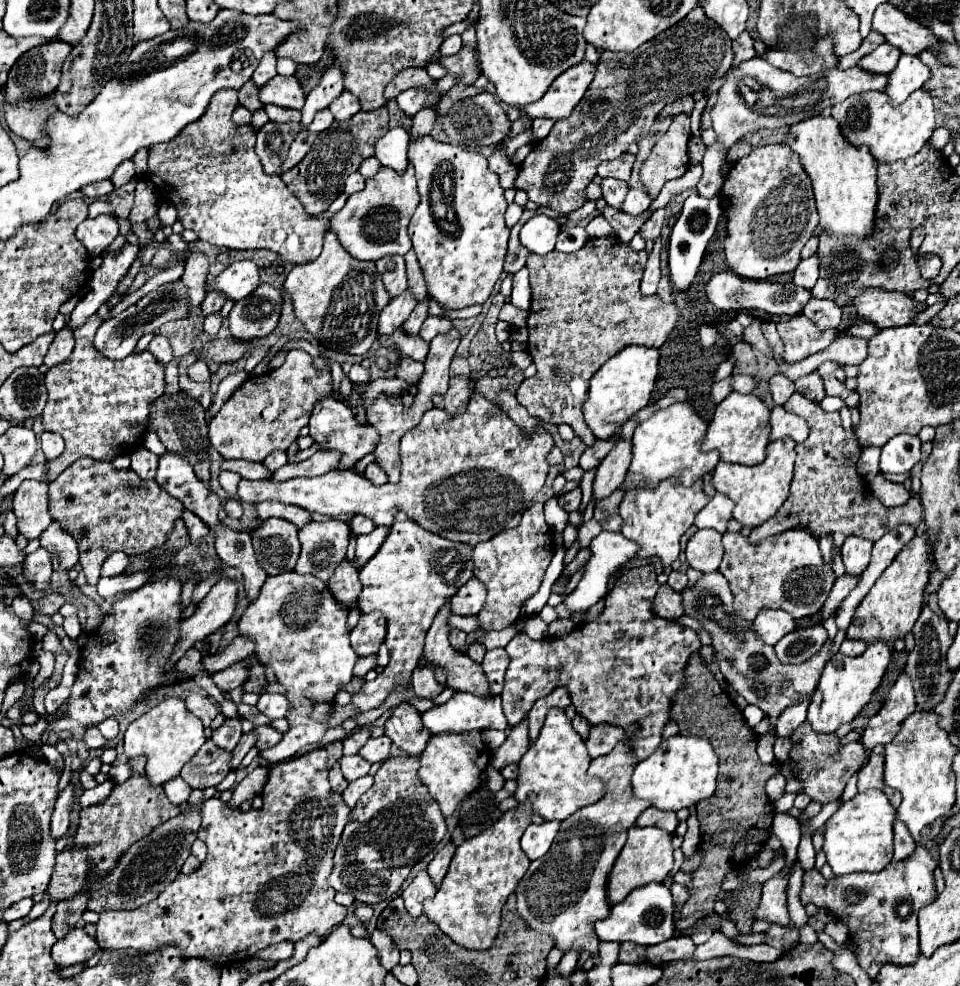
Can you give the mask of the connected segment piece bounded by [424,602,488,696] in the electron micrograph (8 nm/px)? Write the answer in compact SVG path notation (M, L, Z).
M450 602L434 618L424 644L424 658L428 664L438 666L446 674L446 684L454 690L464 690L480 696L488 696L488 680L484 678L482 666L474 664L466 654L456 652L448 642Z

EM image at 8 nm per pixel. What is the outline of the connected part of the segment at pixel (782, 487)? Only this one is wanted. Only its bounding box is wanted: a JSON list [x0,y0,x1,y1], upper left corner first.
[712,438,796,526]

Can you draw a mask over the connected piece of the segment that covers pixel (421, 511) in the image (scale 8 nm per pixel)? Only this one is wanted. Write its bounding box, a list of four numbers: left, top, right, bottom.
[238,392,552,566]

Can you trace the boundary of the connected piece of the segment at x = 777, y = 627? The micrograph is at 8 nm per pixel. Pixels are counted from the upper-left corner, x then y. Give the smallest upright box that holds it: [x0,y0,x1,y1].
[754,610,796,646]

